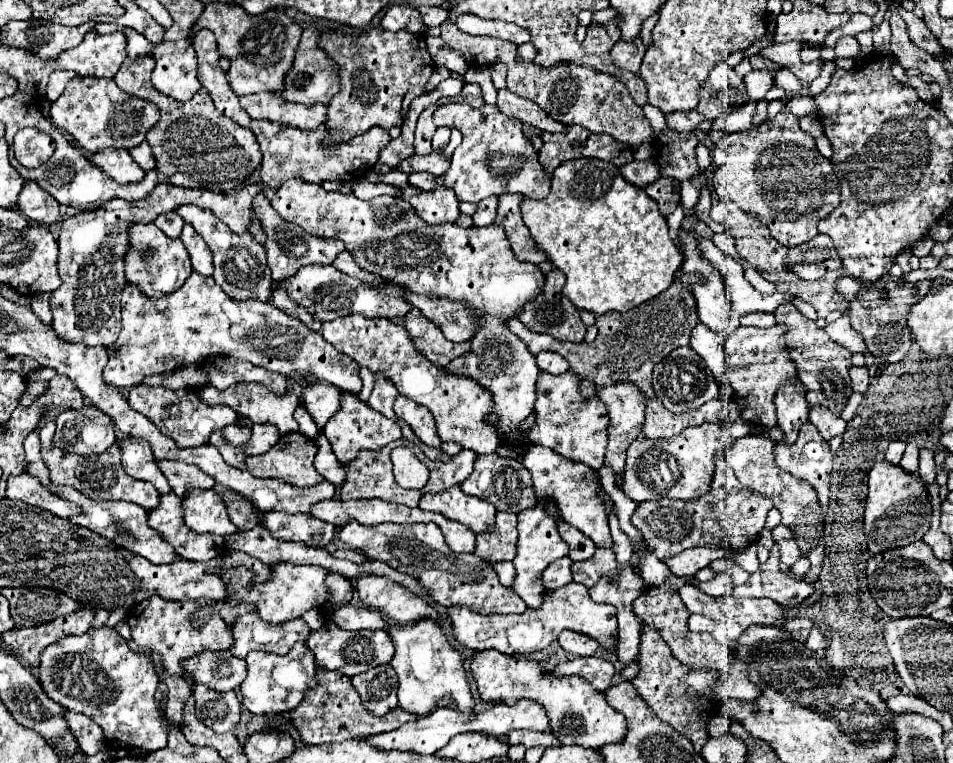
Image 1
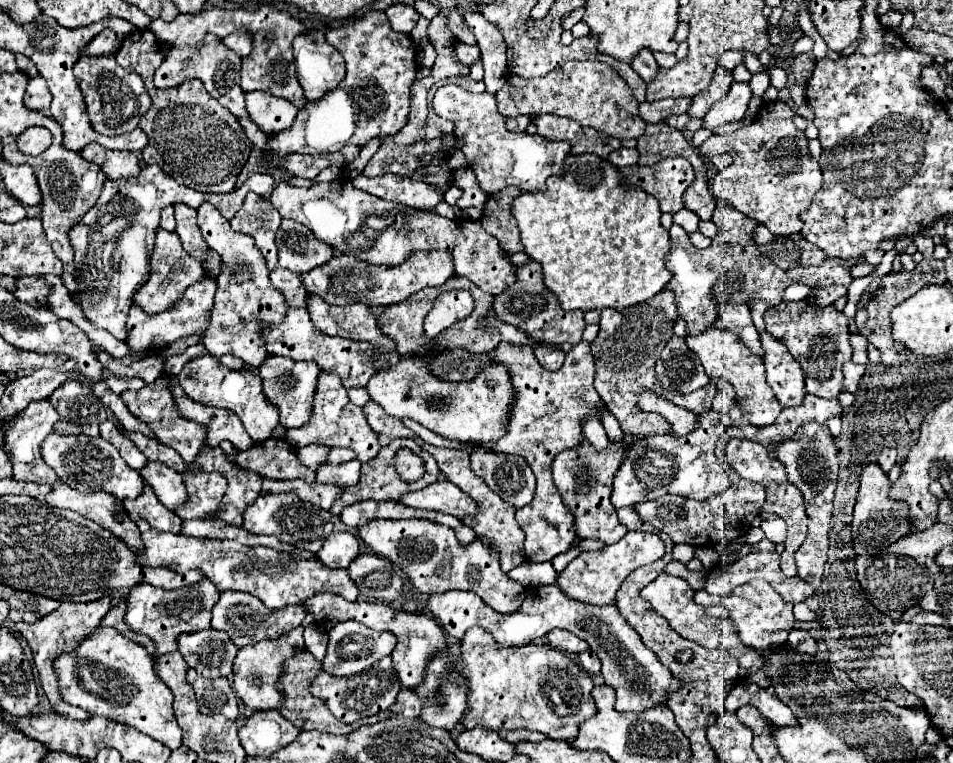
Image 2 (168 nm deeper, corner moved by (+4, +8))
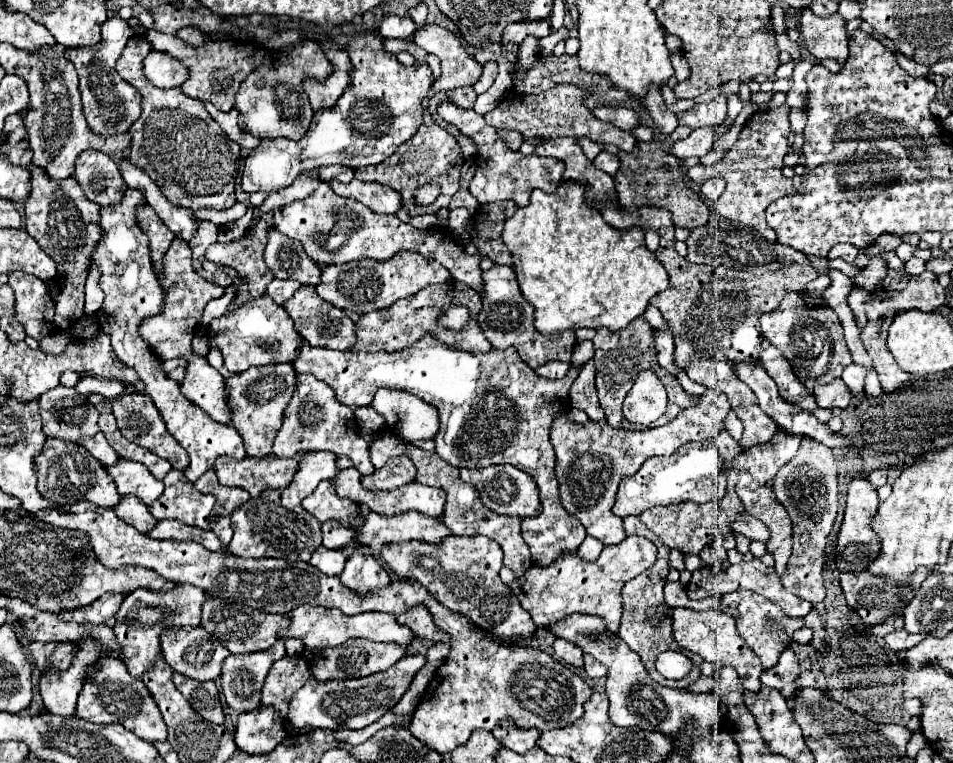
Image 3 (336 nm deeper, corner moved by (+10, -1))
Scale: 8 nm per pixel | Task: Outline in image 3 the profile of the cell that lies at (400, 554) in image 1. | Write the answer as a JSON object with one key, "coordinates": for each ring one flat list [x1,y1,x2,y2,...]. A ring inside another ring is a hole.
{"coordinates":[[450,536,442,544,386,544,382,556,398,578,420,582,440,604,470,616,472,622,488,634,494,634,500,640,518,642,520,646,540,646,536,624,530,614,520,608,518,598,498,576,502,568,502,550,494,540,486,536]]}

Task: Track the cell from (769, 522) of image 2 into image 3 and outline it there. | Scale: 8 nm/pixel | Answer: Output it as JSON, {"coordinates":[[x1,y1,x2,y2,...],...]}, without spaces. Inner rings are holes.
{"coordinates":[[740,514,734,522,730,522,730,530,750,540,758,540,758,542,768,540,768,528,758,518,752,518,748,514]]}

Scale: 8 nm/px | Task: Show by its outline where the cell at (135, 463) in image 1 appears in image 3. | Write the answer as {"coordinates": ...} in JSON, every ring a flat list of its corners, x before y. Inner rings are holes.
{"coordinates":[[98,432,96,436,90,436,90,438,86,438,86,440,78,440,78,444,84,446,84,448,86,448,100,464,104,464,104,466,114,464,114,462,118,460,116,452,114,452,112,446,106,442,106,438,104,438,102,432]]}

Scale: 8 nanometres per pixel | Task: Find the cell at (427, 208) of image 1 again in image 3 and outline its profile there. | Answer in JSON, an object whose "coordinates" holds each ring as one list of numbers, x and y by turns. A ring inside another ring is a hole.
{"coordinates":[[352,180,348,184,344,182,328,182,330,188,338,194,338,196,346,196,346,198,354,198,358,202,362,202,366,208,370,208,372,212,378,214,396,214,400,210,400,194,394,192,390,186,384,184,376,184,376,182,362,182,362,180]]}

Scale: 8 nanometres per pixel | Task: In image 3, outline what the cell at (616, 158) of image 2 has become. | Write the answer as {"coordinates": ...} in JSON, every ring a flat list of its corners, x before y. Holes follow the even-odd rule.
{"coordinates":[[600,152,600,154,592,160,592,164,594,164,596,168,604,170,604,172,610,174,610,176,614,176,614,174,618,172,618,156,608,154,608,152]]}

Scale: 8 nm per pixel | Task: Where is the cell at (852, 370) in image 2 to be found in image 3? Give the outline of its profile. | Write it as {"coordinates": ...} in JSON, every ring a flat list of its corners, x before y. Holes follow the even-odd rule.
{"coordinates":[[842,378,832,380,826,386,814,386,814,398,820,408,846,408,850,404,850,390,842,382]]}

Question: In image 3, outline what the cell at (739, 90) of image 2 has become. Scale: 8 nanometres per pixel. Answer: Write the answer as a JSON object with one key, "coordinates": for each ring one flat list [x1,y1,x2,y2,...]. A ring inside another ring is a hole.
{"coordinates":[[708,126,708,128,698,128,698,130,694,130,688,138,684,138,684,140,680,140,680,142,674,142,672,148,670,148,670,154,676,156,676,158,690,158,690,156,700,158,700,156,704,156,704,154,712,148,712,142,714,142,720,134,724,134,724,132,726,132,726,130,722,130,722,128,712,128,712,126]]}

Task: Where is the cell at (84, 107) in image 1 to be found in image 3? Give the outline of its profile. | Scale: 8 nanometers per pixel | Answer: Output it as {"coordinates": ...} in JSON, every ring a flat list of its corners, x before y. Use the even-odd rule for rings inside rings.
{"coordinates":[[112,16,102,24,102,44,96,44,94,48,68,48,66,50,66,60,70,60,76,66,76,72,80,78,84,116,86,116,92,132,96,132,100,136,124,134,140,118,138,90,134,90,134,86,130,86,126,80,122,80,118,76,118,72,114,70,114,64,120,58,120,54,132,34,134,32,126,20]]}

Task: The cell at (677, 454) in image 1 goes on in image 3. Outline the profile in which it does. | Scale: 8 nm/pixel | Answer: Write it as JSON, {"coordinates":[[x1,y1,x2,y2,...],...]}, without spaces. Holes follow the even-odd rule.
{"coordinates":[[728,430,720,432,718,436,710,438,708,442,690,442,678,448,672,456,654,456,642,464,642,468,622,480,616,492,616,504,612,512,620,518,626,516,640,516,644,510,654,506,668,506,678,502,696,502,706,504,712,500,720,500,726,494,726,474,724,462,740,454,740,444,728,434]]}

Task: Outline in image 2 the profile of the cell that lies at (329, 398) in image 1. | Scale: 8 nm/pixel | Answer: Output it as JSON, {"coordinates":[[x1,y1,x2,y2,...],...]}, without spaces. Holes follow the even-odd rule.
{"coordinates":[[268,355,260,365,260,377,264,383,264,395,270,403,280,407,280,425,286,429,304,427,312,417,312,399,316,395,316,383,320,377,320,367,312,361,294,361,278,355]]}

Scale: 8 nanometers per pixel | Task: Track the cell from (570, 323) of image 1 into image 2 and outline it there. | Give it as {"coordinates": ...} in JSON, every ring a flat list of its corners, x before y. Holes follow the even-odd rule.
{"coordinates":[[528,261,526,265,520,265,516,269,516,275,518,275,518,281,512,287,508,287,506,291,502,291,500,295,496,295,496,299,494,299,496,315,502,321,522,329,524,333,528,333,530,337,534,337,538,341,554,343,558,347,562,347,562,345,574,347,576,343,580,343,582,331,586,327,584,313,582,311,564,311,560,307,556,295,552,295,552,291,548,291,548,287,544,287,540,263]]}

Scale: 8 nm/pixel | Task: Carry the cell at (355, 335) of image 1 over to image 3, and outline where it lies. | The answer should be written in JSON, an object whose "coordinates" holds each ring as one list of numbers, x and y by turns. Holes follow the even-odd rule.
{"coordinates":[[300,286,286,304,282,304,284,310,294,320,294,326,298,334,310,344,310,346,322,346,332,350,348,350,354,344,354,322,340,310,330,306,330,302,322,300,316,294,314,286]]}

